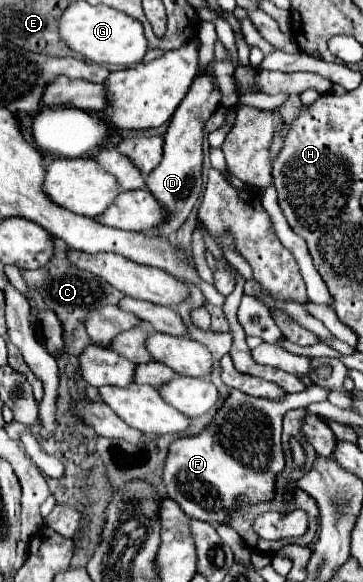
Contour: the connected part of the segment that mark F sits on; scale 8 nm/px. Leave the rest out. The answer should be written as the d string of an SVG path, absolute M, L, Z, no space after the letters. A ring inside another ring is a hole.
M311 384L303 392L287 394L281 402L275 402L275 400L251 398L239 390L231 390L231 396L217 410L215 420L199 436L181 438L171 444L169 456L165 462L165 472L163 472L167 496L173 498L189 518L201 518L203 522L209 522L213 526L231 524L231 512L235 510L235 506L263 504L273 500L275 478L285 468L285 454L281 446L281 420L285 412L291 408L305 408L309 404L323 402L327 400L329 394L331 394L331 388L321 388L317 384Z

